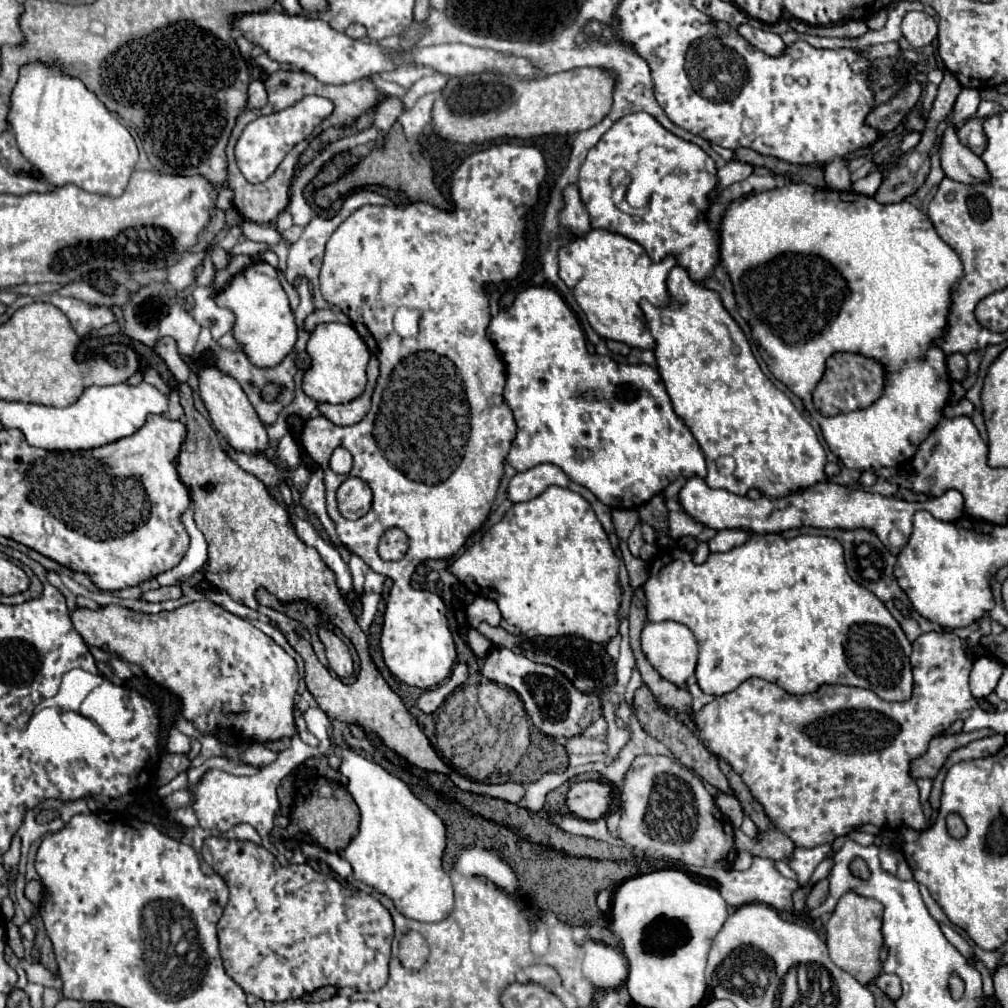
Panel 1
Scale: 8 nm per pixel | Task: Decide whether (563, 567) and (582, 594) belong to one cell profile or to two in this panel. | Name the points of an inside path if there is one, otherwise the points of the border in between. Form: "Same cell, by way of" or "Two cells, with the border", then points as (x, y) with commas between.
Same cell, by way of (565, 585)

